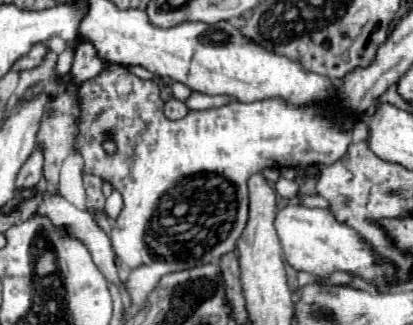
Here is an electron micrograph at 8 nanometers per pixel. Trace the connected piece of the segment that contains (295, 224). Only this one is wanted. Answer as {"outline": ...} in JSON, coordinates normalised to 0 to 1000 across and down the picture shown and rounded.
{"outline":[[[697,628],[688,640],[673,640],[663,695],[678,732],[688,800],[712,831],[760,837],[775,849],[794,849],[804,831],[823,831],[852,849],[872,849],[891,868],[906,868],[910,880],[939,880],[949,862],[954,831],[935,812],[910,806],[901,763],[886,745],[877,745],[877,732],[852,702],[818,689],[794,646]]]}

